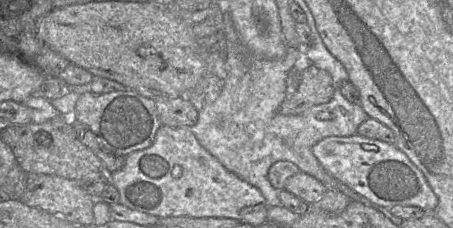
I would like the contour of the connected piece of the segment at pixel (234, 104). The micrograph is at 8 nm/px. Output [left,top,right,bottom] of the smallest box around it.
[189,39,369,207]

